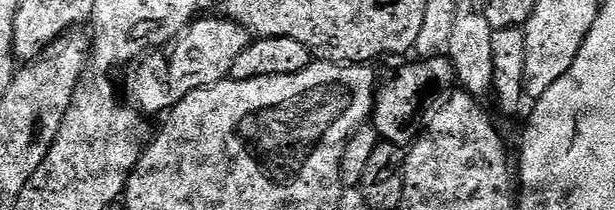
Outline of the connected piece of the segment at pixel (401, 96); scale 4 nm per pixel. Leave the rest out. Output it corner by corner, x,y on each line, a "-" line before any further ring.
448,54
433,55
427,60
416,62
403,64
394,73
393,79
387,80
386,83
384,80
378,86
377,93
373,97
371,126
377,130
384,142
394,143
404,148
412,145
423,130
421,106
425,103
425,95
433,99
440,91
448,92
457,83
457,74

